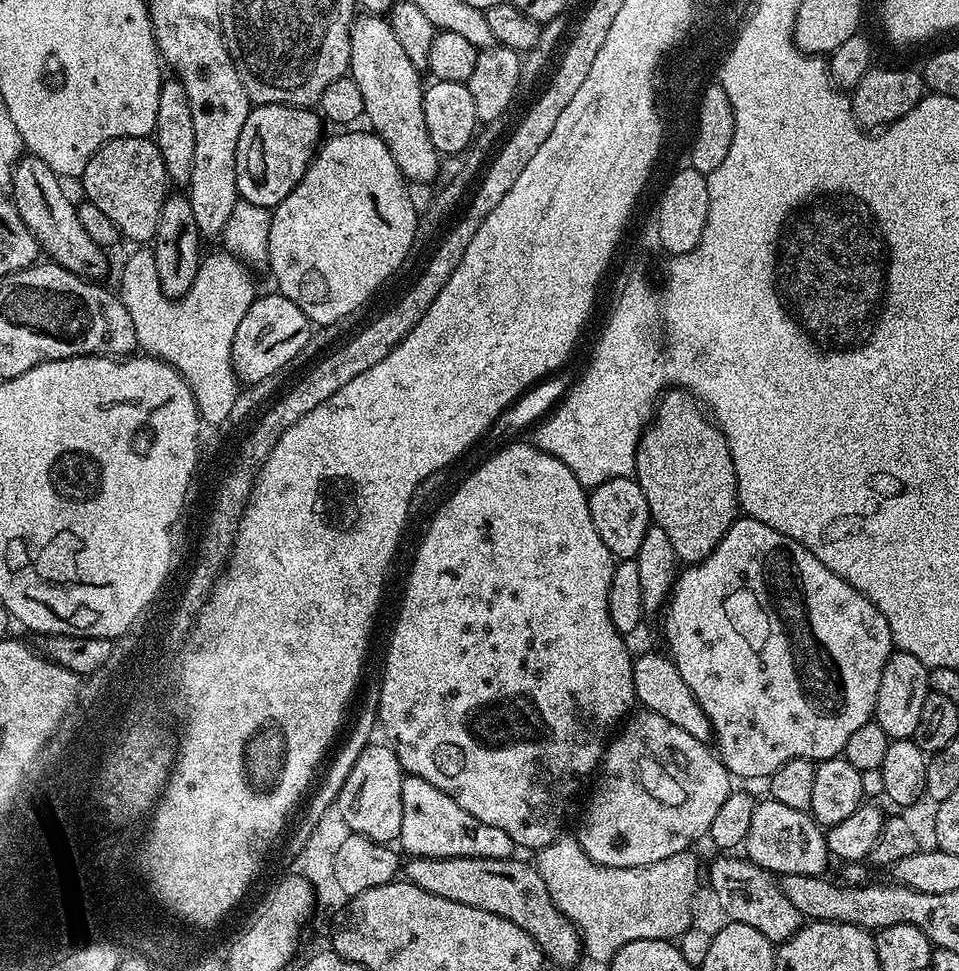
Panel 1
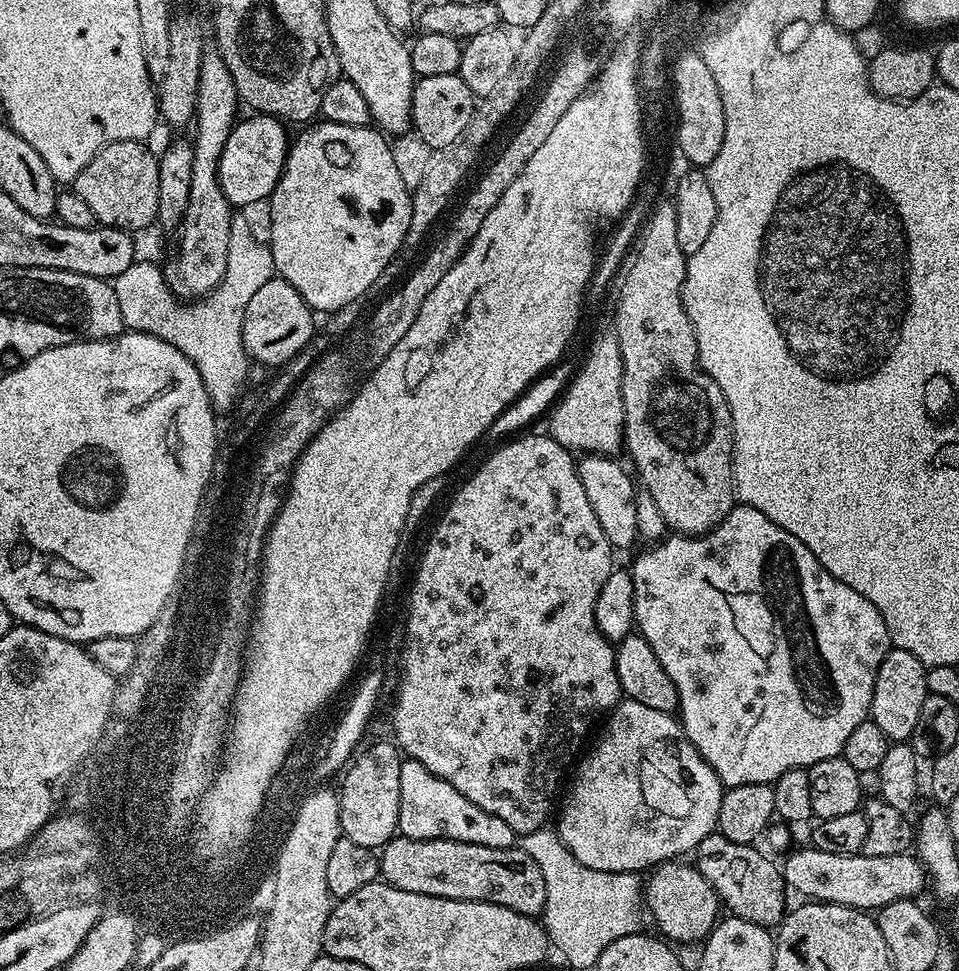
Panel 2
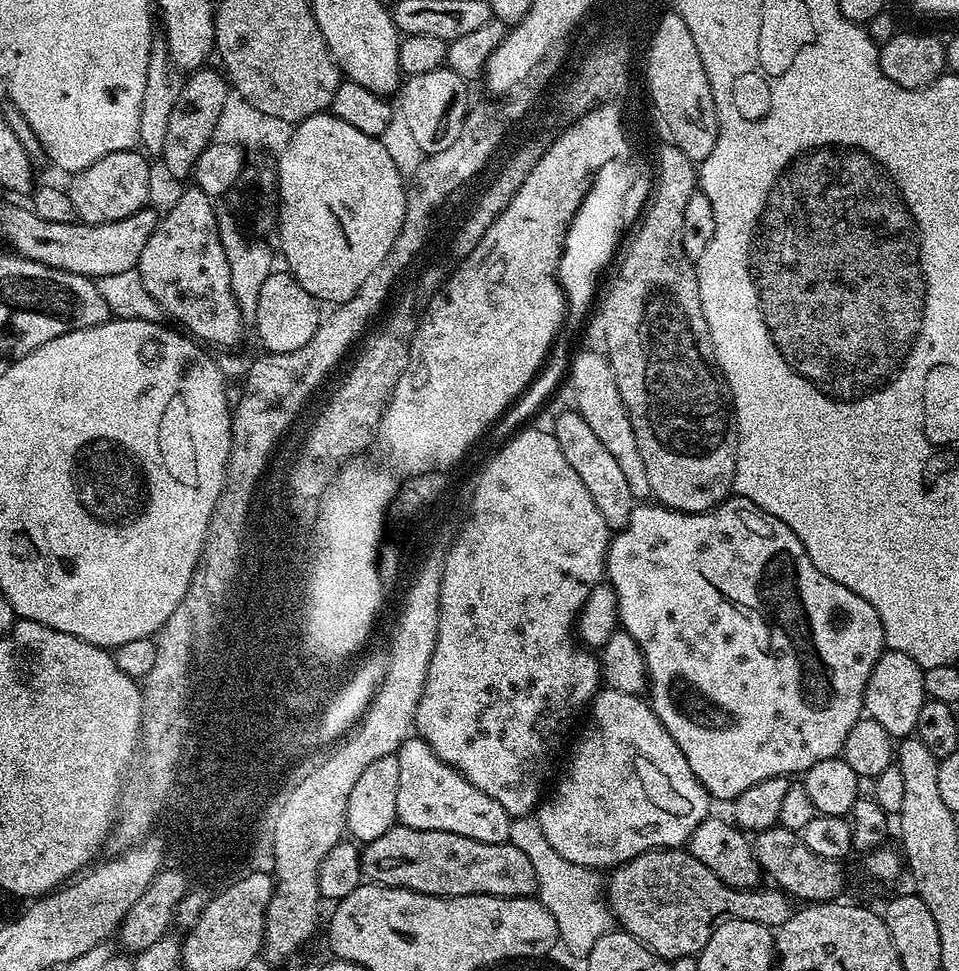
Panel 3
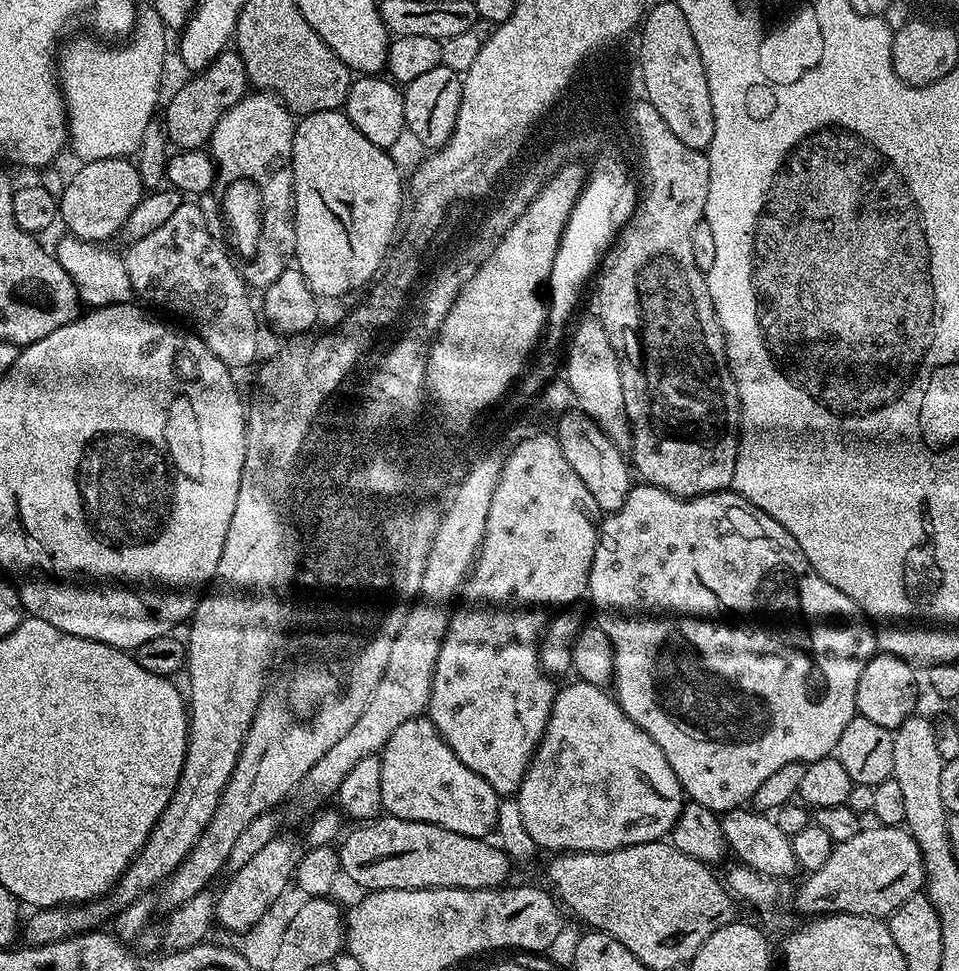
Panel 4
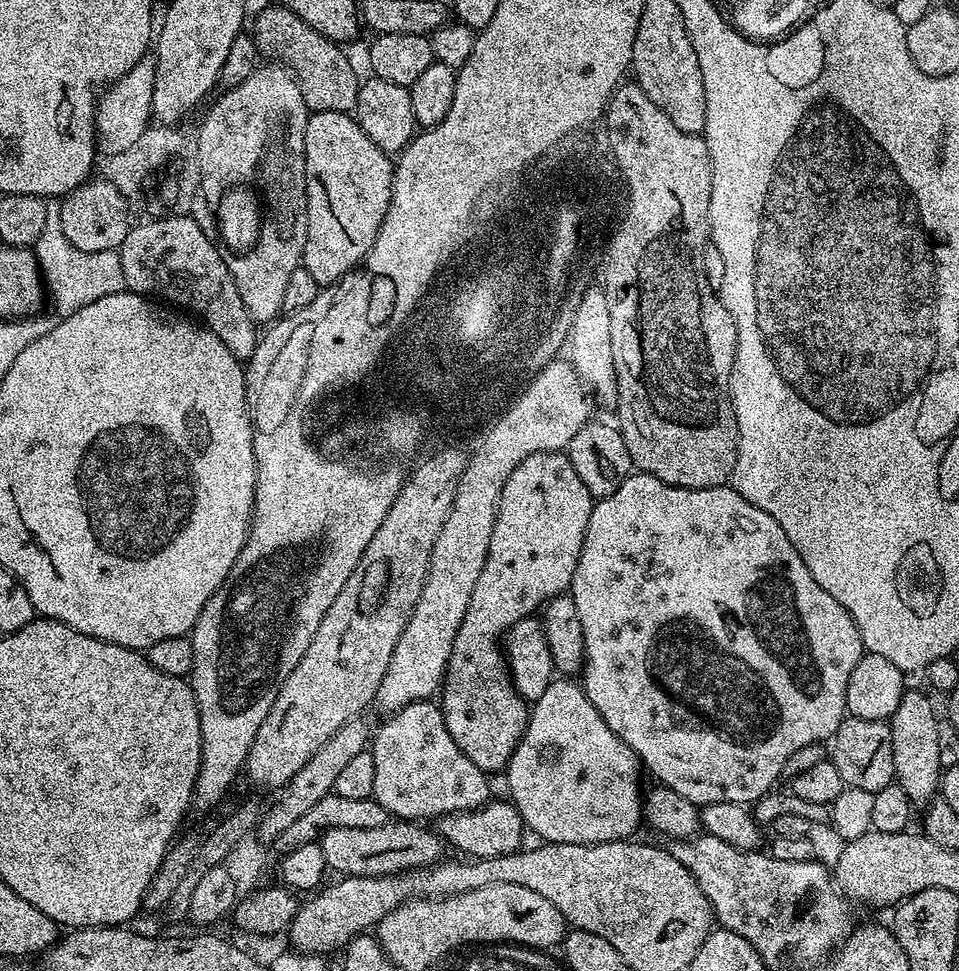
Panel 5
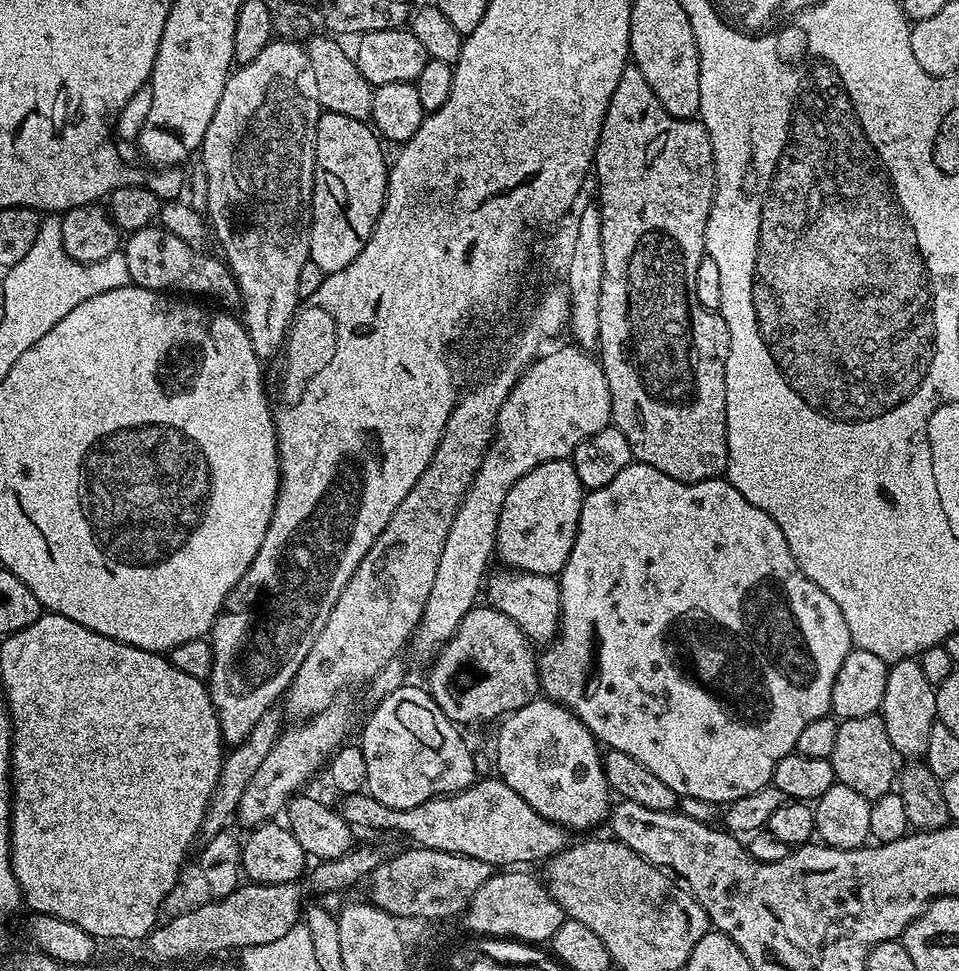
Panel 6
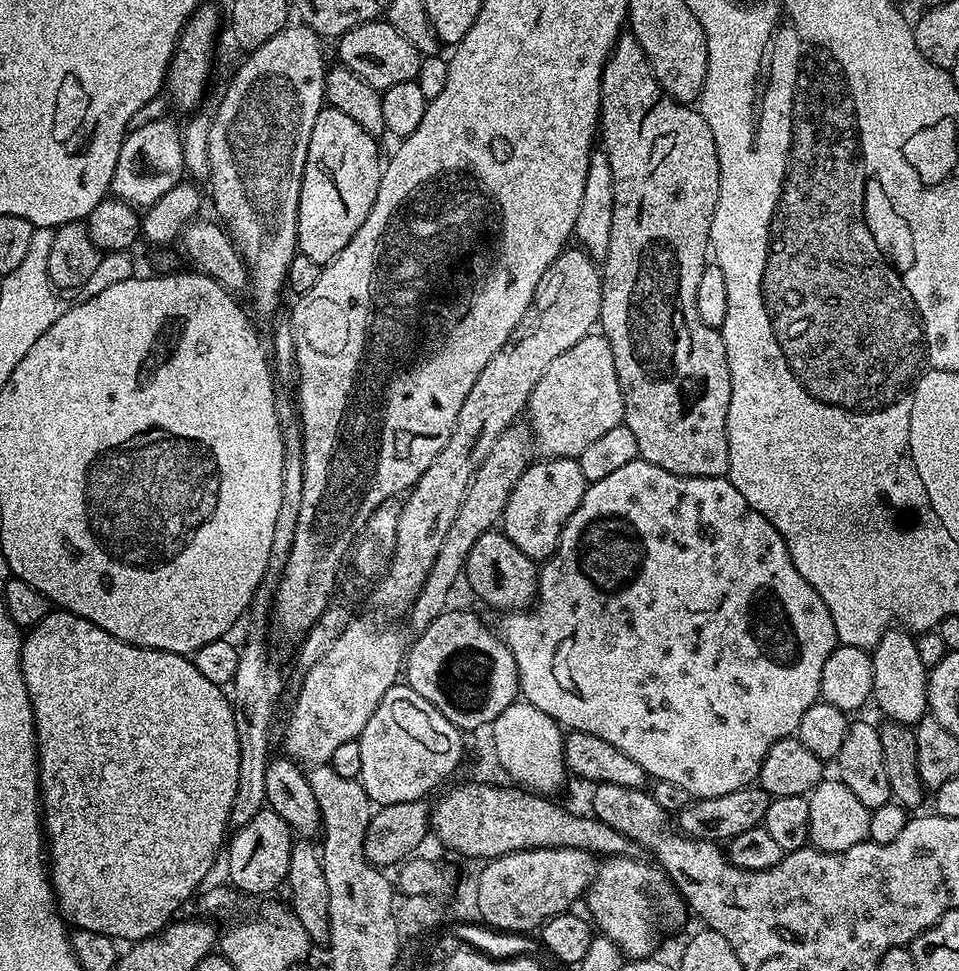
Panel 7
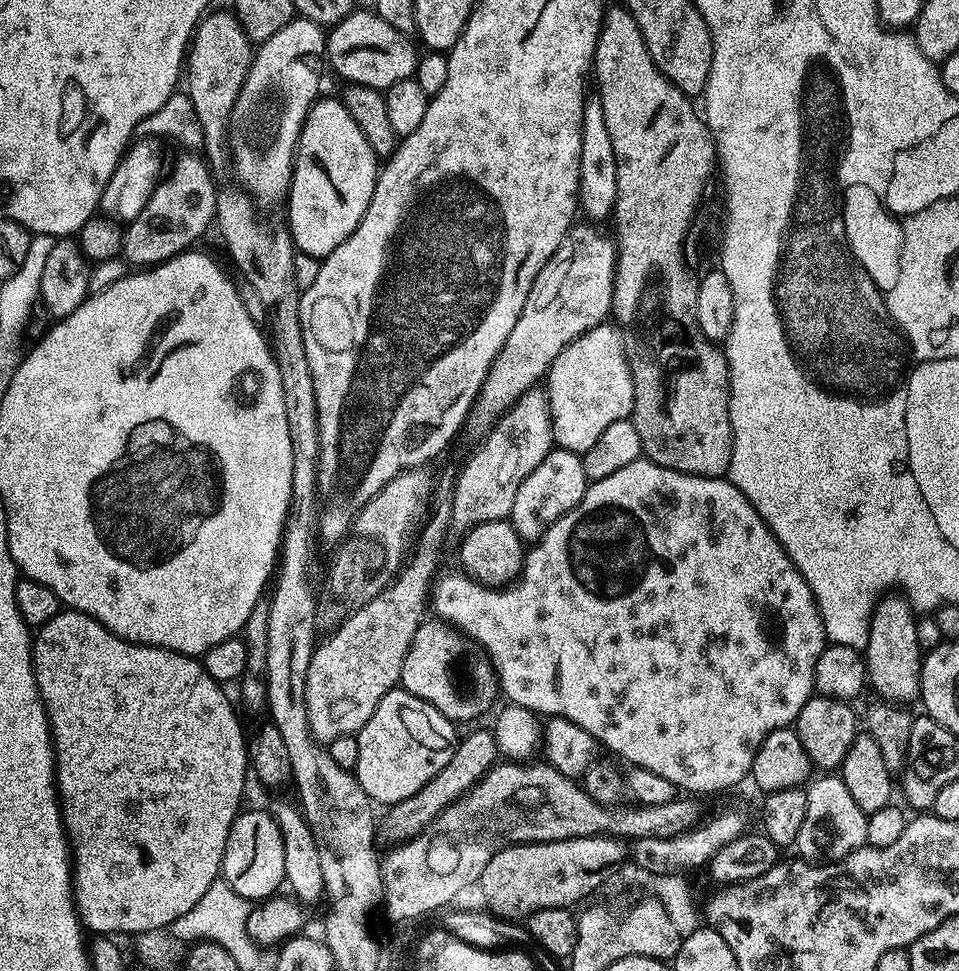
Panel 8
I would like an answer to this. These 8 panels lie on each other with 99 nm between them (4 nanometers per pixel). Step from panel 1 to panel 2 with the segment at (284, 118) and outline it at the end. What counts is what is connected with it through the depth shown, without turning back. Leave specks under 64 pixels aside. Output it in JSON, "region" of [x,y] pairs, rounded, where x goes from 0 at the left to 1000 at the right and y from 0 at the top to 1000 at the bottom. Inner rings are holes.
{"region":[[[274,117],[260,118],[260,124],[251,123],[243,132],[227,171],[231,198],[239,210],[254,216],[258,210],[267,210],[270,206],[278,207],[290,192],[290,183],[296,178],[296,168],[300,162],[302,139],[297,125],[287,119]]]}

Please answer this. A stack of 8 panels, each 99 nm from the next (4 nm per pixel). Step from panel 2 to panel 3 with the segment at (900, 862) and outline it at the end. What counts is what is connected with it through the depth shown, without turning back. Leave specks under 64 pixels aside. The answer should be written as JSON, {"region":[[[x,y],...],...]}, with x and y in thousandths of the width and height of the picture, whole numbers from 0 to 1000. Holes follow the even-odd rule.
{"region":[[[808,852],[787,858],[784,874],[792,889],[794,899],[801,902],[808,913],[819,918],[834,929],[868,929],[880,915],[880,898],[877,887],[853,884],[835,867],[831,858],[823,853]]]}

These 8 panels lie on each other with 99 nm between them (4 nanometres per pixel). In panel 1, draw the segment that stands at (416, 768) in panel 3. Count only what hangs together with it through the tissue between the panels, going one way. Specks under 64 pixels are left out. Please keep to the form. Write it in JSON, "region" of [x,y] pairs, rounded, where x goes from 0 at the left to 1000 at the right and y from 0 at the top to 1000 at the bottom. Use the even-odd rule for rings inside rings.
{"region":[[[422,798],[419,805],[419,855],[416,872],[425,876],[426,883],[444,884],[523,884],[531,885],[539,876],[539,871],[532,863],[519,855],[519,851],[507,851],[498,847],[494,838],[482,834],[473,822],[461,818],[457,809],[448,809],[435,799]]]}

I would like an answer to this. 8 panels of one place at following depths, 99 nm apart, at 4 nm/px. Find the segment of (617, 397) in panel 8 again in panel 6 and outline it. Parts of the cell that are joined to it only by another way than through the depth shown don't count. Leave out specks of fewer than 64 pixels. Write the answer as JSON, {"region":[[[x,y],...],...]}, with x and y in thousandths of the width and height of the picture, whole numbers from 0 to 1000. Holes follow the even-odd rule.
{"region":[[[604,356],[595,357],[580,358],[577,363],[568,361],[562,369],[556,371],[542,384],[528,414],[523,414],[523,422],[517,436],[517,448],[513,450],[513,456],[505,464],[505,471],[498,480],[496,490],[492,493],[492,499],[486,505],[473,529],[469,550],[465,550],[465,558],[461,562],[461,575],[457,575],[457,591],[453,591],[453,605],[448,608],[448,616],[444,616],[444,628],[438,637],[438,646],[428,659],[428,669],[430,667],[431,674],[438,680],[449,681],[473,653],[484,633],[491,626],[497,625],[496,613],[499,610],[502,613],[511,589],[509,580],[515,577],[519,533],[523,529],[523,517],[528,517],[532,501],[536,501],[536,496],[540,496],[544,488],[557,484],[557,480],[565,476],[593,473],[597,463],[608,453],[624,447],[624,443],[635,440],[638,432],[638,411],[630,378],[616,361]]]}

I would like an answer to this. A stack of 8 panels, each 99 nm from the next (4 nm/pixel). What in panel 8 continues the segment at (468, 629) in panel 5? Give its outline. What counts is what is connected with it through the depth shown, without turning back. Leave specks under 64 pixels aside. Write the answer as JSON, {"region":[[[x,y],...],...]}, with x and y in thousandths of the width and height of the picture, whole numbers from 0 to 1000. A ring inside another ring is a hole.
{"region":[[[583,459],[577,460],[565,476],[562,476],[561,480],[550,489],[540,504],[540,509],[537,510],[532,538],[543,556],[547,558],[562,556],[563,551],[583,531],[599,525],[599,521],[607,517],[614,497],[606,467],[595,465]]]}

